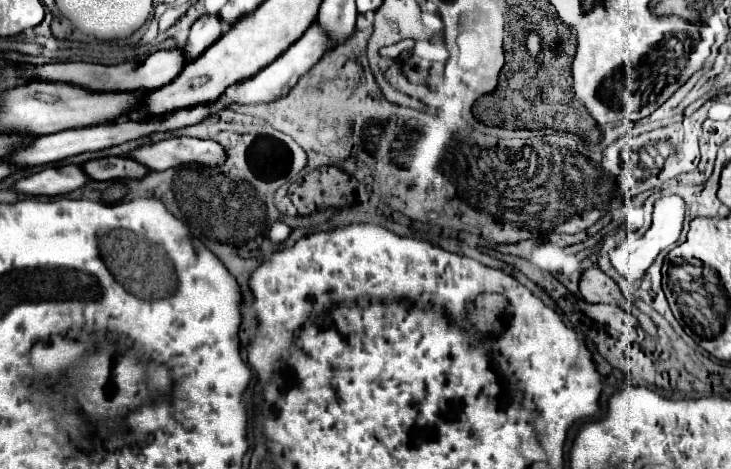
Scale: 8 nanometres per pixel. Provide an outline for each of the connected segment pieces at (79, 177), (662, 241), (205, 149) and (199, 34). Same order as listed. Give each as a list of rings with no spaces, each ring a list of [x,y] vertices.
[[[58,166],[58,168],[46,168],[42,172],[34,172],[26,178],[20,178],[14,182],[14,192],[20,194],[32,194],[32,196],[58,196],[66,194],[70,190],[80,188],[84,182],[88,182],[86,174],[80,170],[80,166]]]
[[[664,196],[656,202],[654,206],[654,220],[652,226],[646,230],[644,236],[636,236],[636,234],[628,234],[628,238],[622,242],[622,246],[618,246],[616,250],[610,252],[610,262],[612,266],[624,274],[628,280],[636,280],[642,278],[644,272],[648,270],[648,266],[654,262],[654,258],[662,252],[662,248],[674,244],[680,236],[682,230],[682,220],[684,220],[684,202],[678,196]]]
[[[166,138],[154,144],[144,144],[128,154],[134,162],[150,166],[150,170],[166,170],[178,164],[196,162],[206,166],[216,166],[224,162],[224,150],[212,140],[198,138]]]
[[[206,14],[202,18],[198,18],[188,34],[186,44],[182,46],[182,50],[186,50],[186,62],[190,62],[192,58],[198,58],[212,42],[216,42],[222,34],[222,22],[218,20],[216,14]]]

